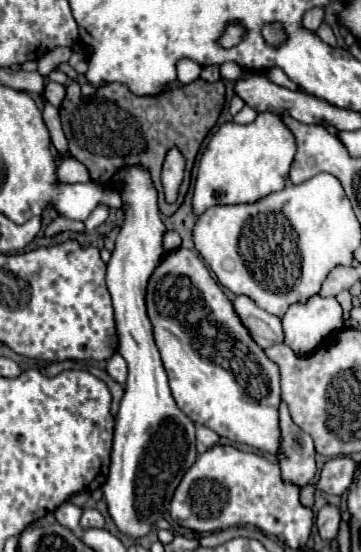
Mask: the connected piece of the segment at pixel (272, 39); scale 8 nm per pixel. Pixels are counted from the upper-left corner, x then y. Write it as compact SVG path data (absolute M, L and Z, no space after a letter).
M268 23L262 29L262 35L270 47L280 47L286 41L286 31L284 31L282 23Z

